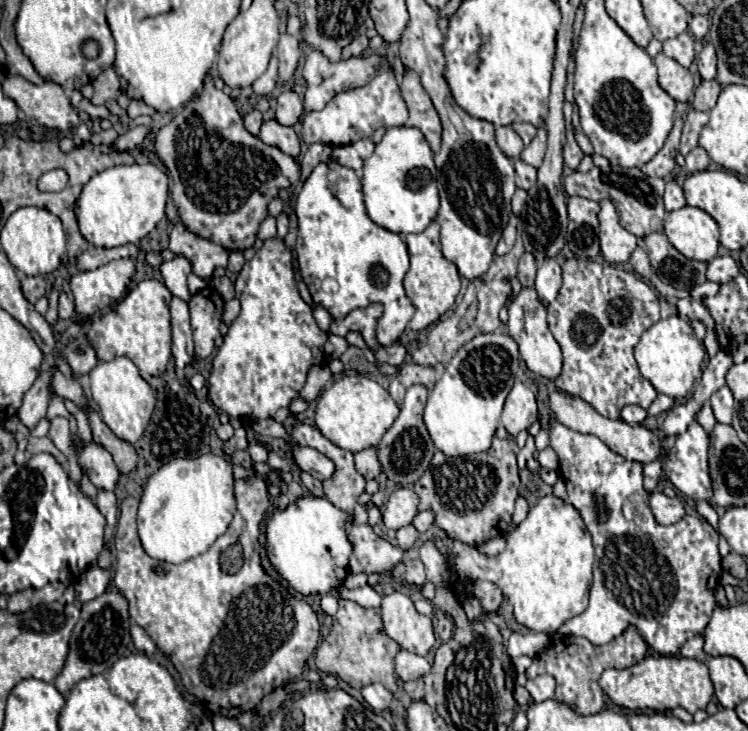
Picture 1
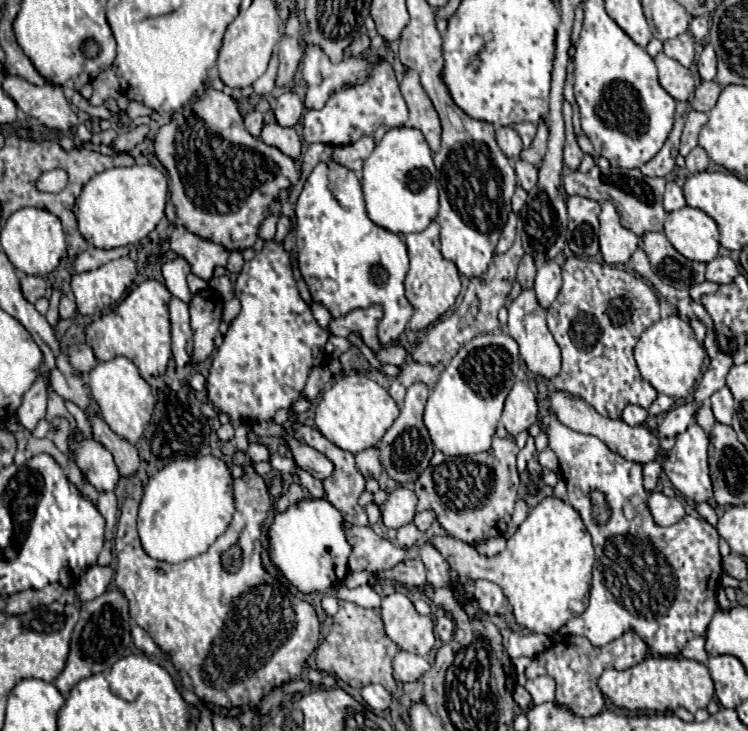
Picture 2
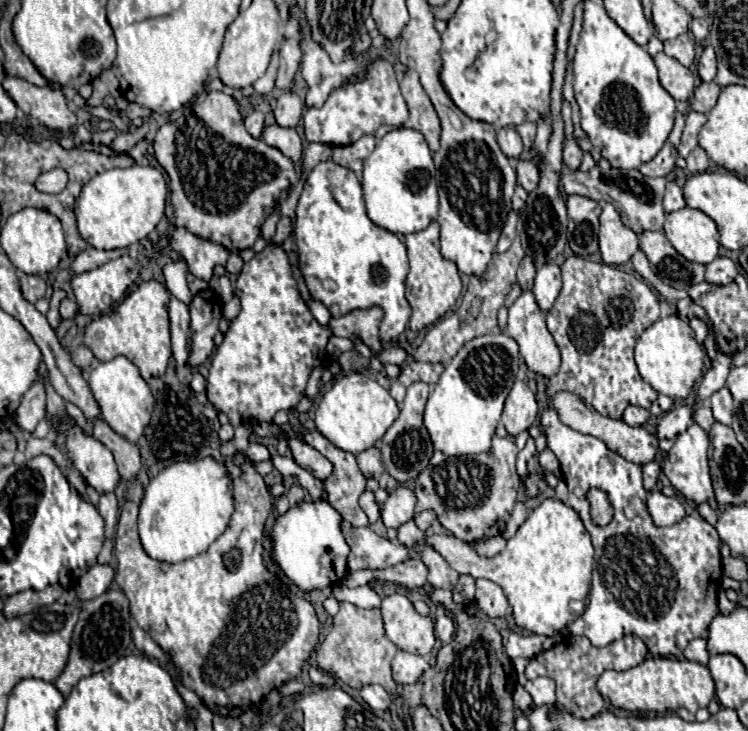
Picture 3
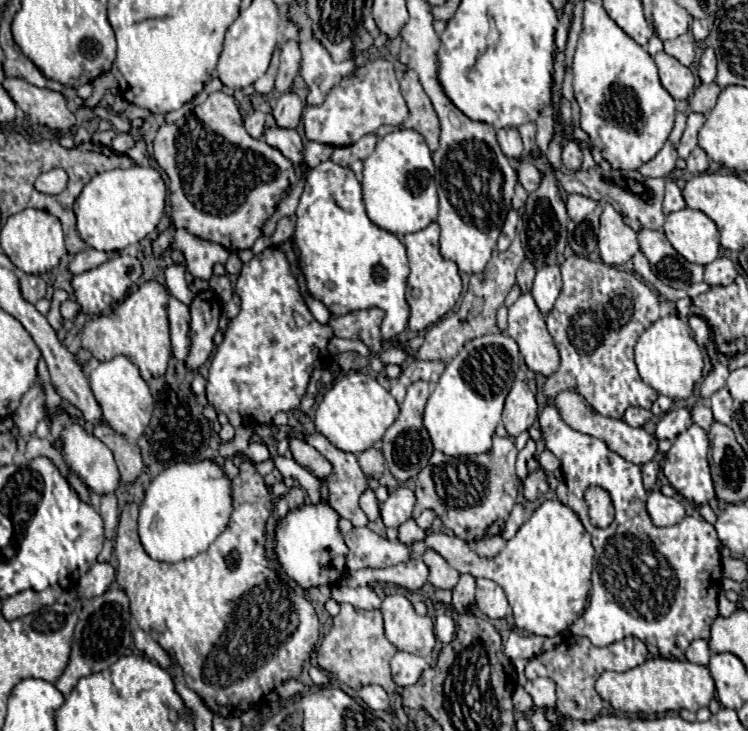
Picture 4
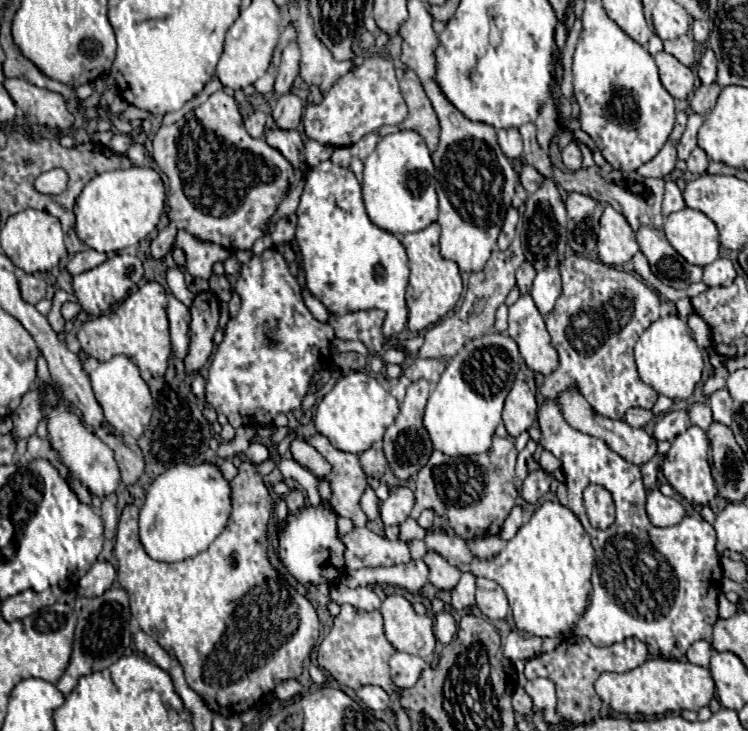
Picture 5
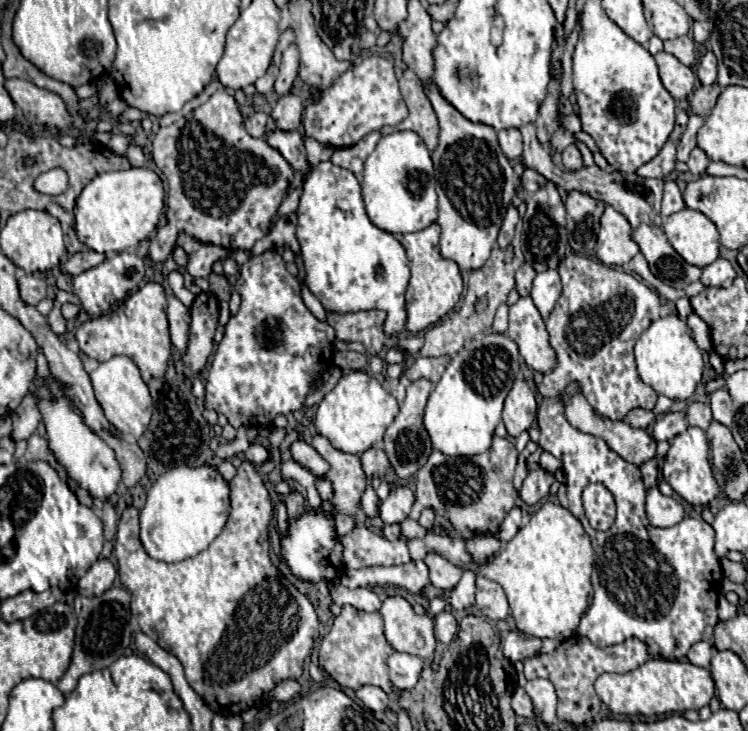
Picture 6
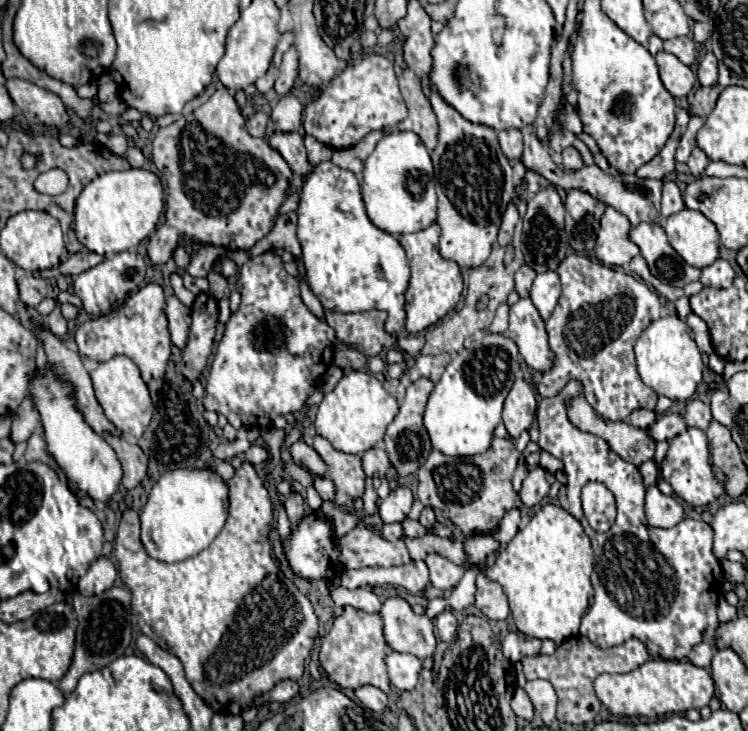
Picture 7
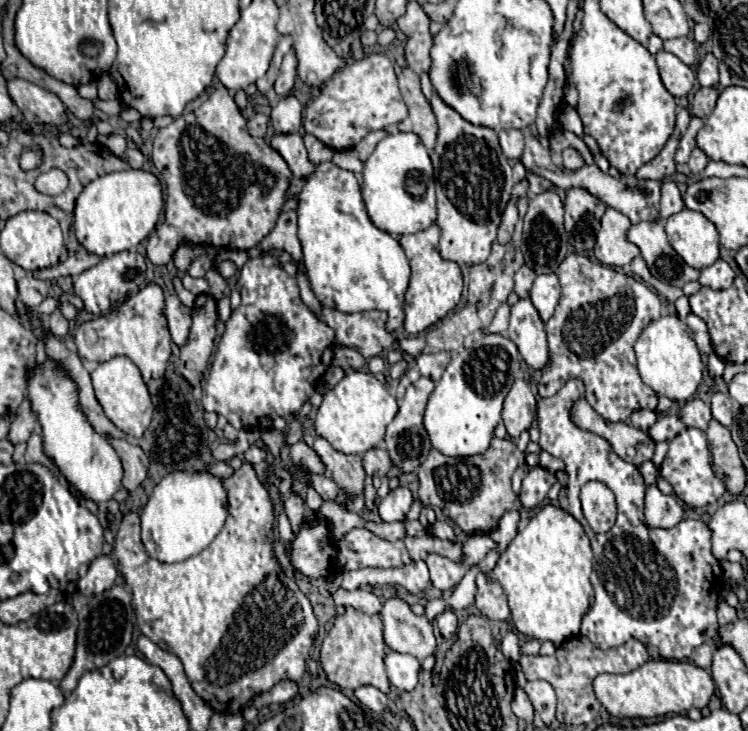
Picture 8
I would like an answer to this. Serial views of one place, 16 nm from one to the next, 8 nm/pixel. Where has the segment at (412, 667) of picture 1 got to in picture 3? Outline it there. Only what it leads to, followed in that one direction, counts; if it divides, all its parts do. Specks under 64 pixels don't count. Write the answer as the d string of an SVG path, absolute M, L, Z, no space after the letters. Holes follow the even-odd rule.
M398 652L392 660L392 672L394 672L394 680L398 684L412 684L416 682L426 670L430 668L430 664L416 654L410 652Z

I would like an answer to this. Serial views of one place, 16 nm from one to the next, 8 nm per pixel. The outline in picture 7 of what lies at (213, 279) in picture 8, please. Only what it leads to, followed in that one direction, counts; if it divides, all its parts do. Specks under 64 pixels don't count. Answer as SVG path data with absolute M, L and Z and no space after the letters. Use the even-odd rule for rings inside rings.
M210 272L208 274L208 282L210 282L210 292L218 298L218 300L224 300L228 298L228 282L222 274L216 274L216 272Z

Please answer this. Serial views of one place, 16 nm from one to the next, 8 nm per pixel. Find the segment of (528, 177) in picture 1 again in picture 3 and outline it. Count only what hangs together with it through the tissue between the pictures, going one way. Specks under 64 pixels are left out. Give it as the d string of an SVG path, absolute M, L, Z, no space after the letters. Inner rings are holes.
M518 160L516 162L516 178L518 178L518 184L530 192L536 188L538 184L538 168L526 160Z

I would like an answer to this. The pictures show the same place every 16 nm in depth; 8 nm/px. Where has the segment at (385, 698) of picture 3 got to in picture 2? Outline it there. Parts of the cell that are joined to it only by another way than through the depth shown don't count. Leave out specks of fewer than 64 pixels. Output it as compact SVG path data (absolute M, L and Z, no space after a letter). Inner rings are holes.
M370 684L362 688L362 698L376 710L382 712L392 704L392 694L382 684Z

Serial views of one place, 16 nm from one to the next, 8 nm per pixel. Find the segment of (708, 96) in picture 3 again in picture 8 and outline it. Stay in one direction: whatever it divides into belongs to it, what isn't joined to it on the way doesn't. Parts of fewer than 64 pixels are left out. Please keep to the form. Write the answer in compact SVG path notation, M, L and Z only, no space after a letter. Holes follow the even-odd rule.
M698 88L692 98L692 104L690 104L690 114L700 116L700 118L710 116L712 108L716 106L718 94L720 94L718 88Z

